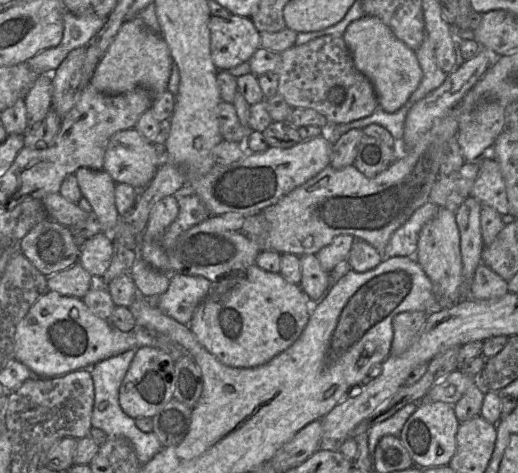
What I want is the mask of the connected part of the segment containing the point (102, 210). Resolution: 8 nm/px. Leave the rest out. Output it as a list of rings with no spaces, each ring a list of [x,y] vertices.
[[[81,167],[75,172],[82,196],[92,207],[92,215],[103,227],[104,234],[110,234],[119,221],[115,203],[116,182],[103,169]]]

